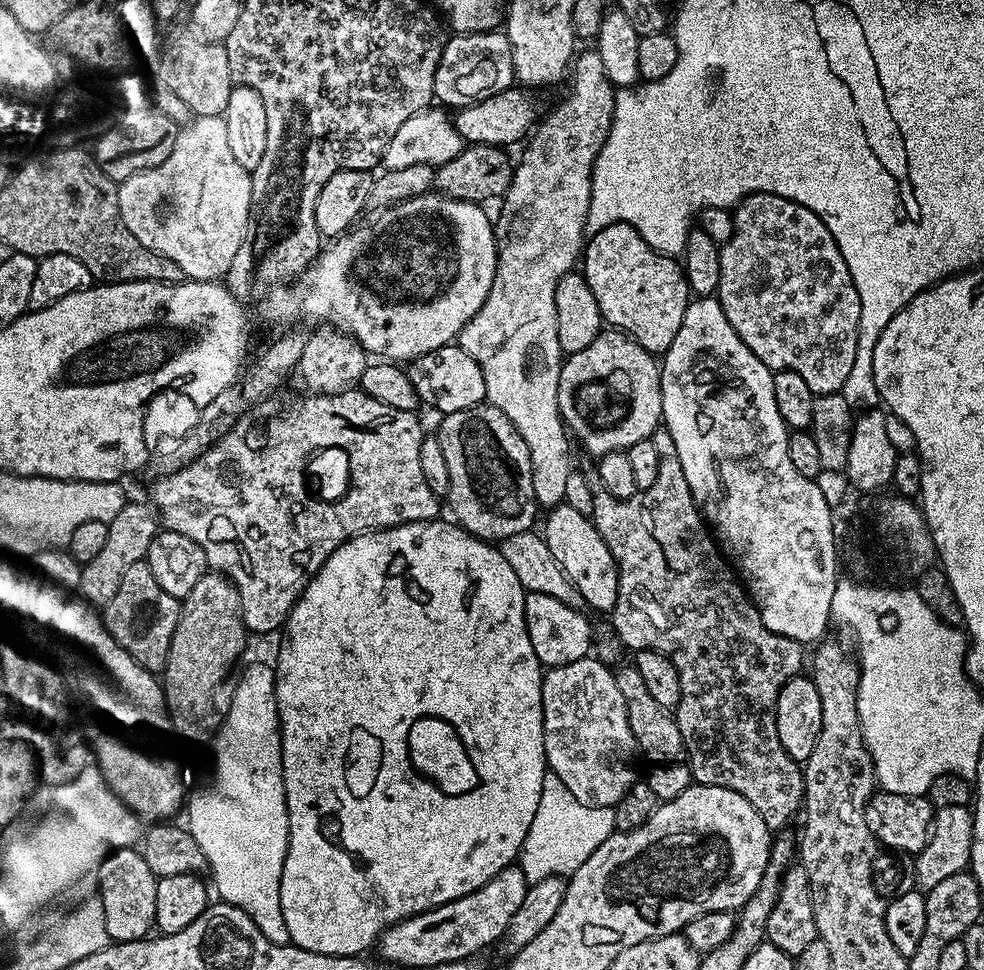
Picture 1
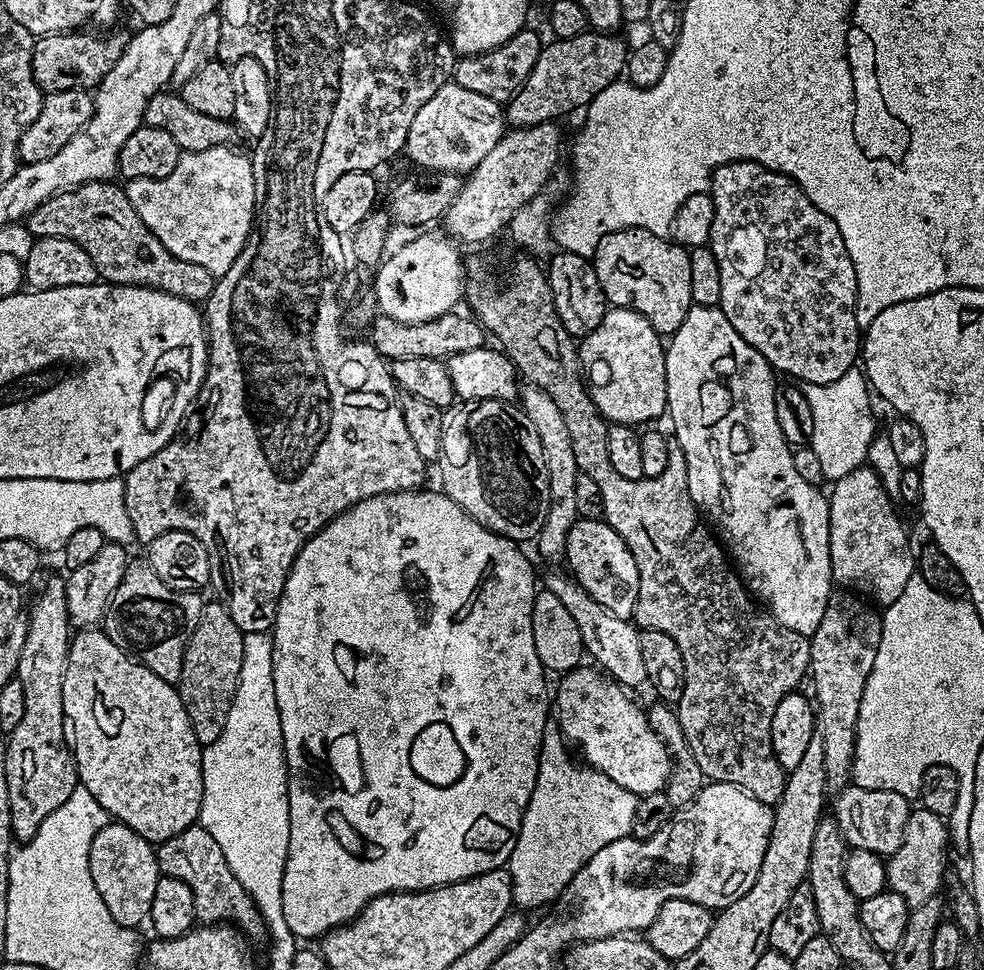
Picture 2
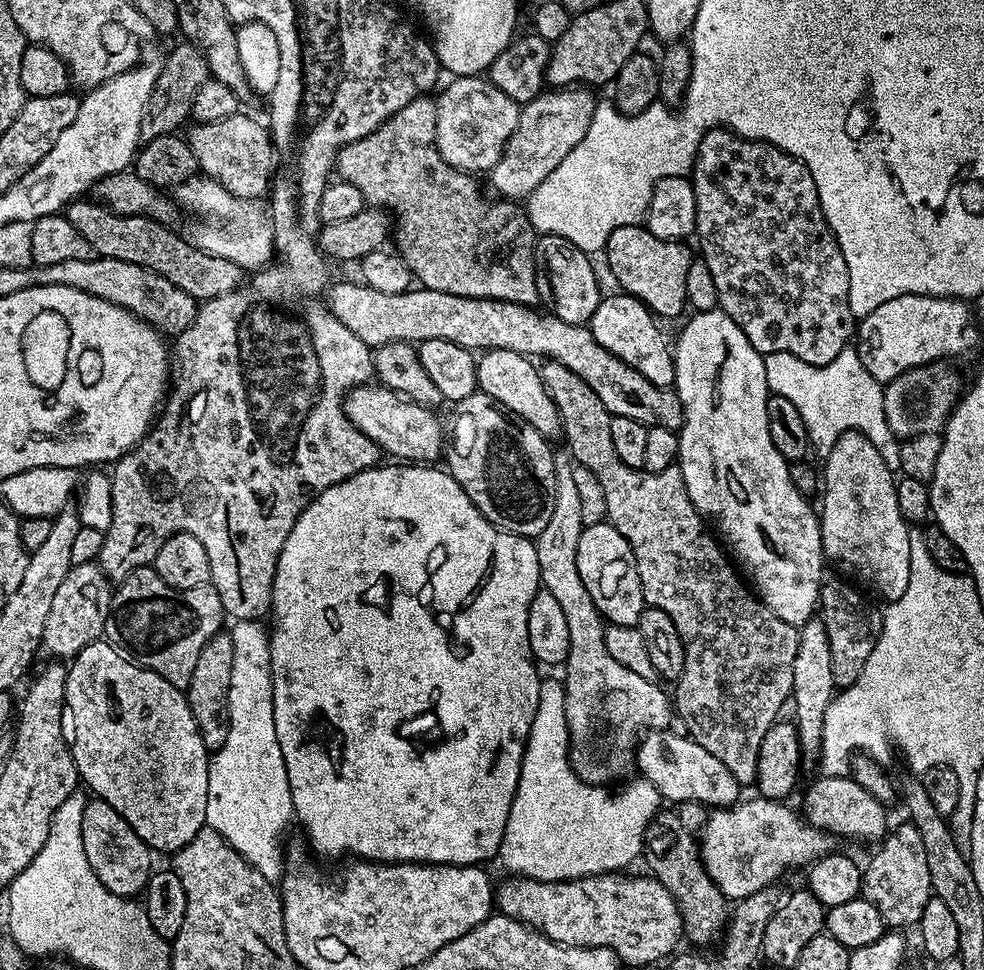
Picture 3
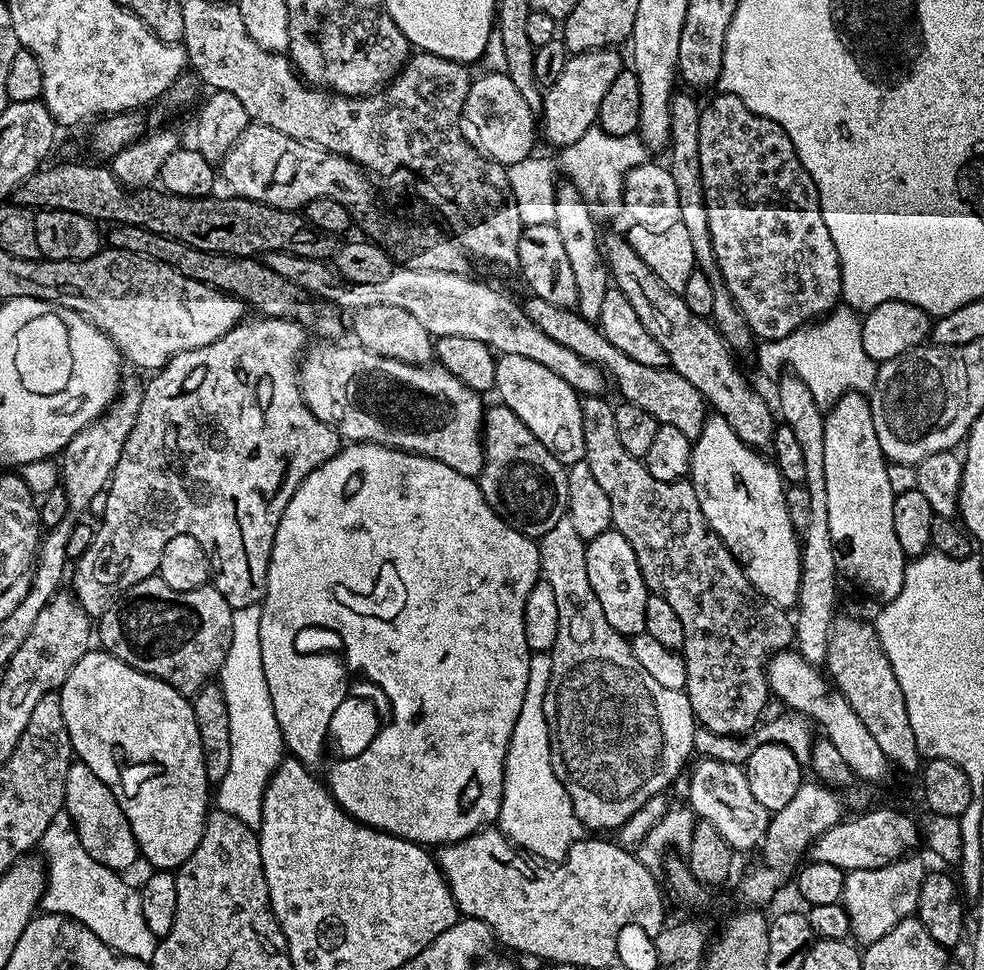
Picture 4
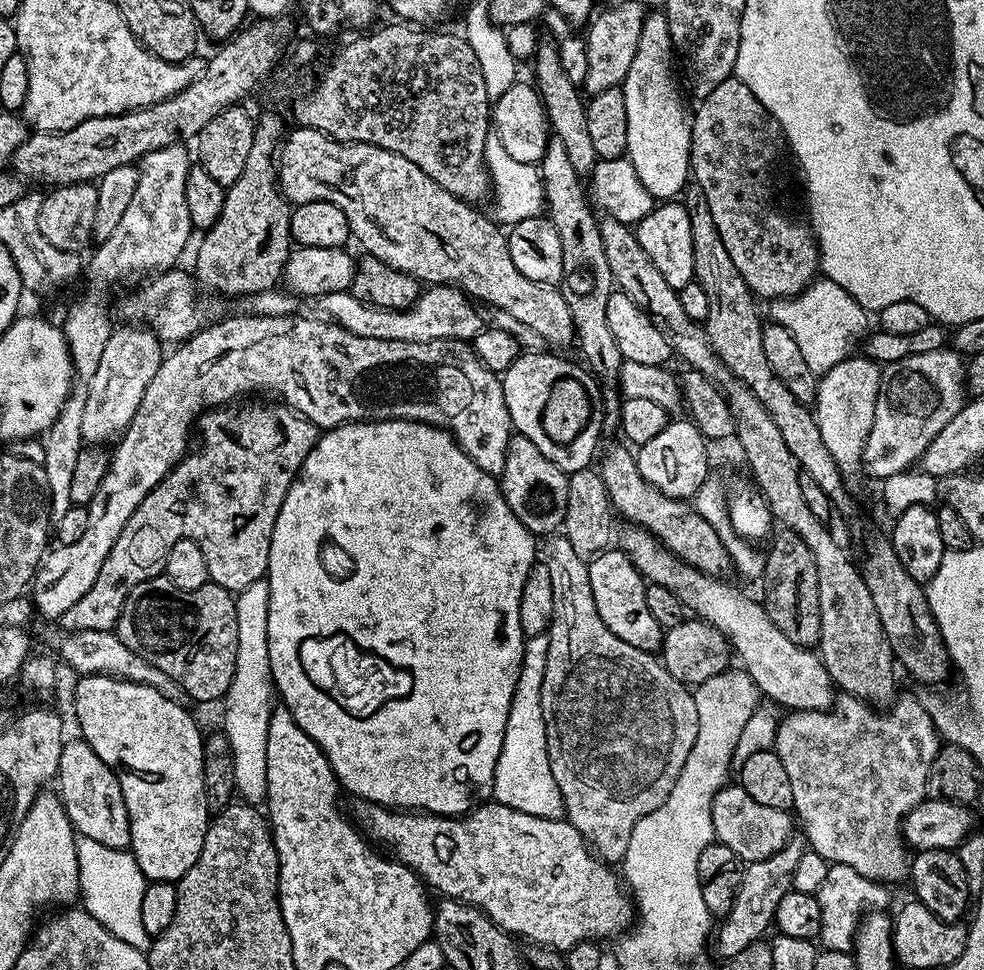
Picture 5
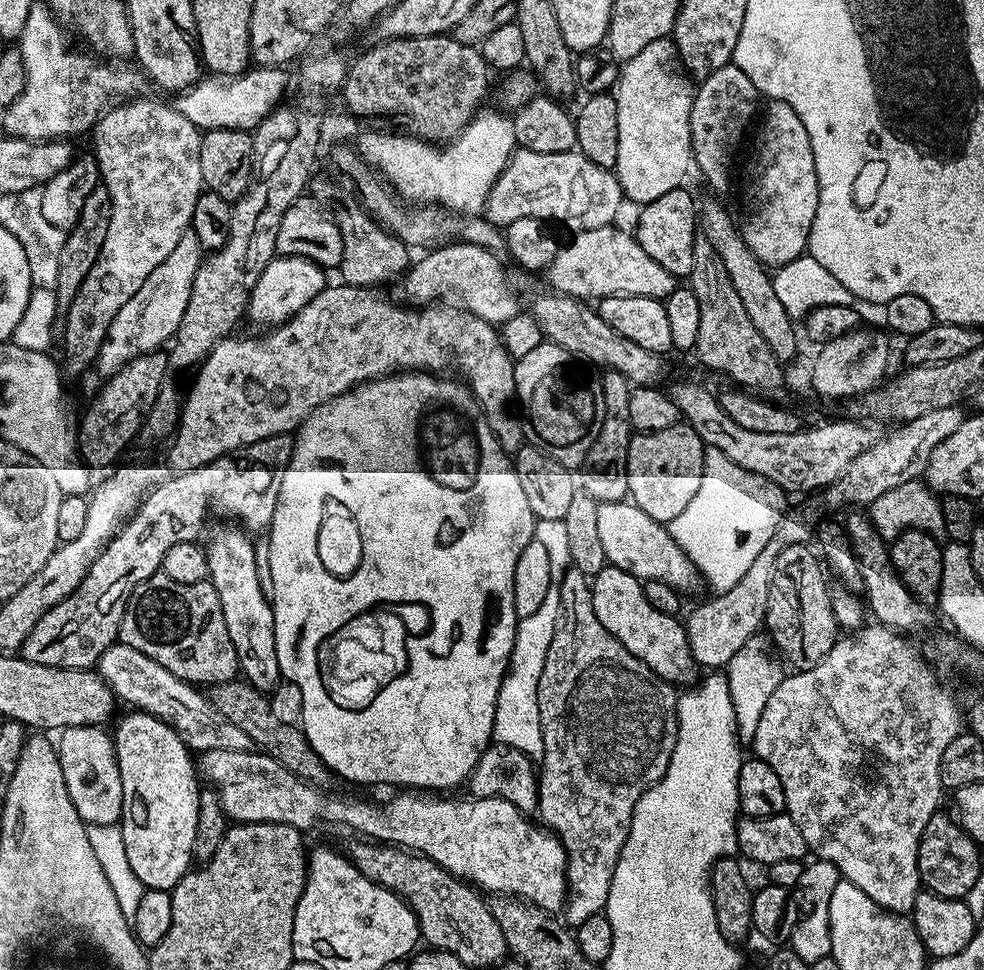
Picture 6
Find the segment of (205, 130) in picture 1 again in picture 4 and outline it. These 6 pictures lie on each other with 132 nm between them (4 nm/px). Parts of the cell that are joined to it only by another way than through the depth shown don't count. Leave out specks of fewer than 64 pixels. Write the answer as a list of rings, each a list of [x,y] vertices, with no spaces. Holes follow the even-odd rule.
[[[270,252],[266,263],[274,274],[282,274],[286,282],[294,282],[294,286],[301,288],[309,297],[317,296],[349,310],[366,306],[402,306],[402,310],[414,314],[414,318],[426,326],[433,338],[478,338],[478,342],[488,345],[500,356],[518,354],[518,358],[530,358],[530,362],[538,362],[546,366],[546,370],[554,370],[562,382],[570,382],[572,389],[584,396],[604,396],[604,387],[609,387],[610,380],[603,368],[574,354],[574,350],[566,350],[566,346],[562,346],[562,342],[554,342],[550,334],[542,334],[519,303],[515,304],[506,293],[480,280],[471,280],[464,272],[396,266],[390,274],[386,274],[386,278],[382,278],[382,282],[355,284],[345,280],[328,260],[302,258],[289,252]]]

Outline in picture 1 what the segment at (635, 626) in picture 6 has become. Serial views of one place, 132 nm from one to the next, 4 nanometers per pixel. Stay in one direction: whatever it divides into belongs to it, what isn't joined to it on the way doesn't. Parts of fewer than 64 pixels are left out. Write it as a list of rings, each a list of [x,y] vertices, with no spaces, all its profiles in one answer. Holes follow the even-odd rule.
[[[566,503],[551,509],[545,516],[548,517],[544,520],[542,535],[558,566],[566,570],[570,582],[574,582],[589,609],[592,607],[604,614],[611,613],[618,602],[618,566],[614,562],[614,554],[610,554],[610,546],[602,542],[602,534],[598,534],[589,517],[578,514],[574,506]]]

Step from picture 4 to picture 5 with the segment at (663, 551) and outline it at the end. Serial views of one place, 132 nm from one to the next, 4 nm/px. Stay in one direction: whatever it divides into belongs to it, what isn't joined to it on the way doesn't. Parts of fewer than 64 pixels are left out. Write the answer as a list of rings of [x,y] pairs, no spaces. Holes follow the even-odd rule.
[[[612,444],[608,449],[605,447],[604,457],[603,452],[599,457],[600,464],[598,460],[598,471],[602,482],[606,482],[613,509],[619,515],[621,512],[628,519],[629,525],[645,528],[685,564],[694,566],[708,576],[727,577],[727,572],[731,573],[734,568],[732,556],[726,550],[720,535],[714,530],[714,526],[710,526],[710,522],[706,522],[706,518],[702,518],[702,514],[696,511],[689,501],[671,500],[666,494],[662,494],[662,490],[650,486],[650,482],[646,482],[646,478],[642,478],[638,470],[633,449],[620,444]]]

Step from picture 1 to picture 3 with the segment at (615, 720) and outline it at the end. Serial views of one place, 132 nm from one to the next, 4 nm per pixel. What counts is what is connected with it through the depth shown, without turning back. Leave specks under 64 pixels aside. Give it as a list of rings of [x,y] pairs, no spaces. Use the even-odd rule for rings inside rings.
[[[656,730],[643,737],[638,748],[638,772],[656,787],[665,801],[697,800],[709,809],[731,808],[742,796],[742,785],[710,754],[687,734],[675,736],[669,730]]]

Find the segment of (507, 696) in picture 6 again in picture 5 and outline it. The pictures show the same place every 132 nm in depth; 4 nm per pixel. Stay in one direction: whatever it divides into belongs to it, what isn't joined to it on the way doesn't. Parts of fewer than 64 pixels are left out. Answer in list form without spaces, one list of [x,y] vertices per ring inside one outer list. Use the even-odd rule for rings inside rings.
[[[547,632],[525,639],[518,686],[510,702],[510,718],[506,718],[502,750],[498,754],[498,766],[494,770],[491,799],[497,804],[522,810],[522,814],[558,820],[564,816],[564,803],[558,782],[554,782],[554,774],[550,770],[546,722],[542,718],[542,678],[546,678],[546,654],[549,650]]]

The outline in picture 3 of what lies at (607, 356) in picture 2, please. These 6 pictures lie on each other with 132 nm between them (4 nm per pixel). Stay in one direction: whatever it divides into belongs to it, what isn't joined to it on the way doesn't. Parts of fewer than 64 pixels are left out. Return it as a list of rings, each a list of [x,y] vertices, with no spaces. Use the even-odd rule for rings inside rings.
[[[627,294],[605,295],[594,310],[590,327],[598,346],[605,348],[614,358],[622,358],[626,366],[638,370],[642,378],[650,378],[654,386],[672,388],[676,382],[676,357],[670,340],[660,333],[657,317],[638,298]]]

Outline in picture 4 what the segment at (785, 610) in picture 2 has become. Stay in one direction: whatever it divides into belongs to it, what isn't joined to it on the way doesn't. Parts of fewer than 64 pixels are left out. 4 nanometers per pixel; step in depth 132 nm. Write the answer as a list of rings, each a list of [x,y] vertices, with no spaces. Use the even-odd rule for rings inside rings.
[[[712,414],[707,417],[700,431],[700,437],[692,446],[692,467],[690,483],[696,487],[702,514],[720,540],[740,562],[746,578],[767,600],[785,610],[795,609],[800,585],[800,546],[798,529],[790,522],[790,510],[786,510],[784,489],[786,481],[767,455],[744,444],[726,422],[726,418]]]

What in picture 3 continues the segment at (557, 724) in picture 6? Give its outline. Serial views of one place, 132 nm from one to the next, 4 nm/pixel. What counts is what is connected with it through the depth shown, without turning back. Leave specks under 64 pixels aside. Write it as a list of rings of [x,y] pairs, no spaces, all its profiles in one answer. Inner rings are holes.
[[[567,451],[555,453],[556,457],[556,497],[554,498],[554,514],[550,514],[550,522],[542,534],[534,538],[538,554],[538,570],[543,591],[554,594],[558,606],[566,613],[566,626],[570,626],[570,650],[568,659],[563,665],[562,679],[566,694],[566,726],[568,727],[568,761],[572,764],[574,774],[593,786],[611,785],[611,780],[624,776],[634,768],[634,753],[638,741],[649,730],[660,730],[668,719],[673,719],[674,708],[670,696],[659,688],[659,683],[647,680],[634,674],[634,670],[626,670],[622,662],[618,662],[610,650],[606,650],[604,641],[605,621],[600,611],[594,606],[586,586],[582,582],[582,574],[578,574],[578,538],[584,529],[582,509],[578,489],[574,482],[573,461]]]

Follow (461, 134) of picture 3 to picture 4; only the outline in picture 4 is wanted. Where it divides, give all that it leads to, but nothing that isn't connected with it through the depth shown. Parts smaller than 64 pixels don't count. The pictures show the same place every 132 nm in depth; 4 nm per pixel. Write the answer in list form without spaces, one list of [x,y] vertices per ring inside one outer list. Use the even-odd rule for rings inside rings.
[[[485,71],[484,76],[477,75],[470,86],[470,94],[466,94],[464,103],[463,123],[466,125],[466,132],[469,137],[474,138],[475,147],[479,148],[484,155],[496,160],[502,165],[517,164],[529,159],[533,155],[532,147],[538,138],[538,120],[532,114],[530,107],[522,98],[521,91],[514,86],[505,73]]]

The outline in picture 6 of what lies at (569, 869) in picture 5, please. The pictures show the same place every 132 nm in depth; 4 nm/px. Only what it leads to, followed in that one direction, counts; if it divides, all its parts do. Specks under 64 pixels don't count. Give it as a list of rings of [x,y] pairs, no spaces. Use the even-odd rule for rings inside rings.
[[[263,750],[201,752],[198,756],[198,772],[212,791],[218,794],[224,815],[229,821],[242,824],[285,824],[301,830],[312,828],[315,824],[333,824],[334,827],[345,828],[352,832],[348,834],[355,834],[365,840],[394,844],[398,848],[430,858],[452,876],[457,876],[485,893],[526,900],[553,914],[559,913],[566,903],[568,859],[562,842],[539,823],[531,824],[528,821],[531,819],[518,806],[506,802],[500,796],[439,800],[436,797],[439,795],[436,794],[417,794],[412,790],[404,790],[399,793],[401,796],[396,796],[385,804],[375,804],[372,800],[351,800],[348,796],[335,796],[335,791],[316,788],[300,780]]]

